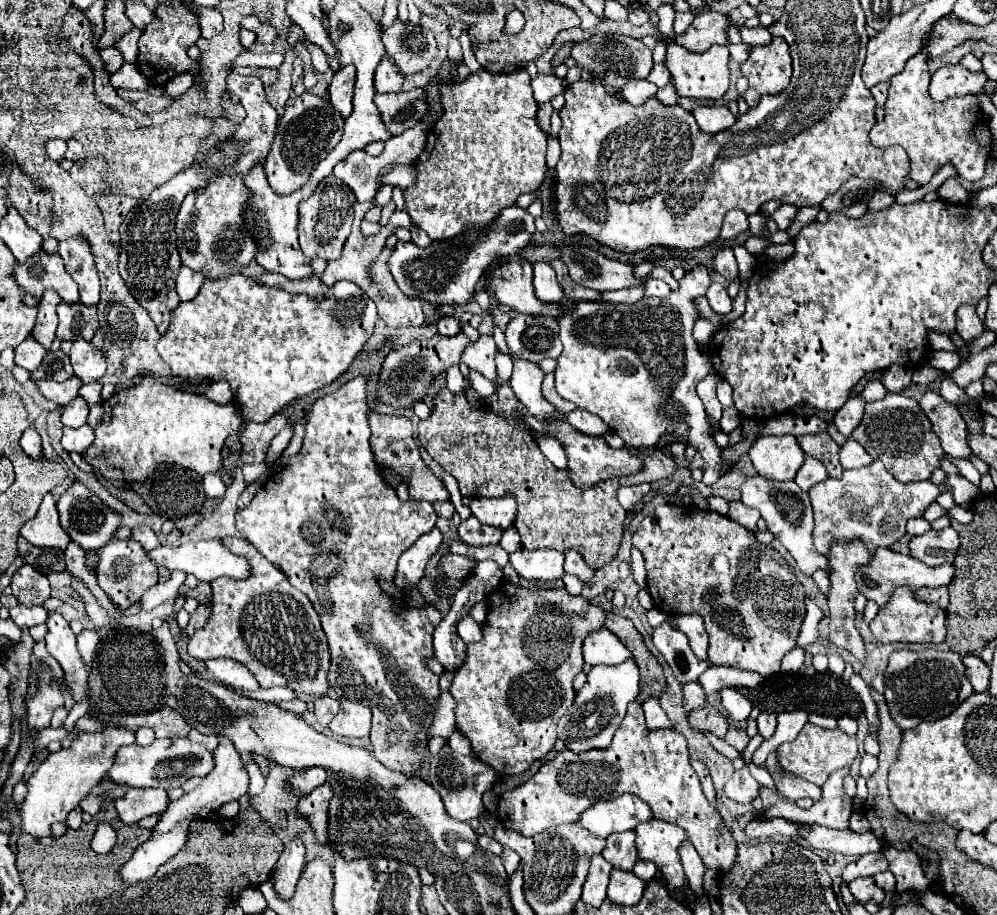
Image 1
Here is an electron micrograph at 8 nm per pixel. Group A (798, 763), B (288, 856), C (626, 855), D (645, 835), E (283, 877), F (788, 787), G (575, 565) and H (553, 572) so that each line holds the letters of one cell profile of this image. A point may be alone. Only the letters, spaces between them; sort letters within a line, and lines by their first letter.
A
B E
C
D
F
G
H

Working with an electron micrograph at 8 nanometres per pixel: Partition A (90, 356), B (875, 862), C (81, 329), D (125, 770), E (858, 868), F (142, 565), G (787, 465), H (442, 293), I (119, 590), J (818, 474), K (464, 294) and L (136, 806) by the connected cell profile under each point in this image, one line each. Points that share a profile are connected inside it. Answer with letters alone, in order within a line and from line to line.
A
B E
C
D
F I
G
H K
J
L

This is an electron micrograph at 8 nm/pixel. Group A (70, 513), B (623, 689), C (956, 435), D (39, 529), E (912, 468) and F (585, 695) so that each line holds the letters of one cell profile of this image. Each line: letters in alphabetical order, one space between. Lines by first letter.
A
B F
C
D
E

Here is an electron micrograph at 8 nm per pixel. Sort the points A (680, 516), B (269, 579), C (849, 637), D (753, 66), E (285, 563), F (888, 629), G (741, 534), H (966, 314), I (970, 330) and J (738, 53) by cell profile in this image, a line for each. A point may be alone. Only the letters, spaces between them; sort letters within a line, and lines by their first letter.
A G
B
C
D
E
F
H I
J

